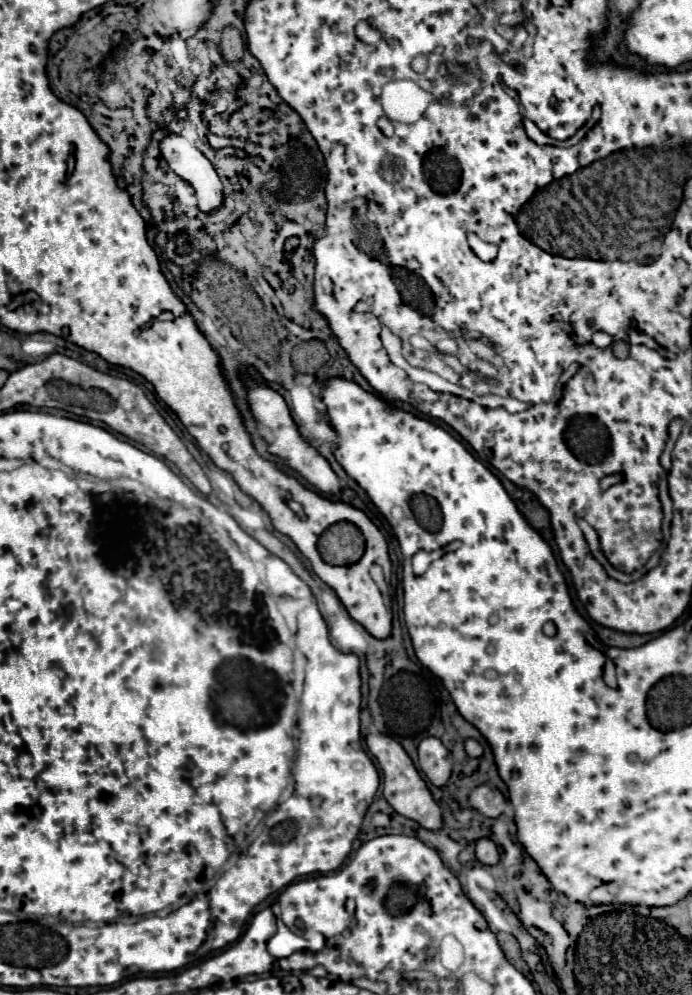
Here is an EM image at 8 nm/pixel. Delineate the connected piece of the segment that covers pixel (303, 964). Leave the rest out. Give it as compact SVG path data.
M294 953L287 958L279 959L278 963L282 966L282 970L288 970L288 972L310 970L317 965L313 960L313 953Z

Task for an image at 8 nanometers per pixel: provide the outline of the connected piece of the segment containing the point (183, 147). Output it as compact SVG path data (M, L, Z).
M180 132L166 134L160 140L160 152L168 166L194 188L202 212L212 212L222 206L222 182L214 166Z

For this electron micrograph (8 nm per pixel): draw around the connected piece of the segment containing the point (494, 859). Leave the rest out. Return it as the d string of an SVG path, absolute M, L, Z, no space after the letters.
M483 838L476 842L475 855L482 864L497 864L500 860L497 846L489 838Z

